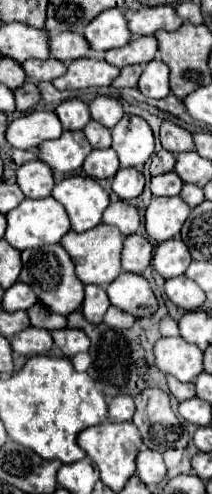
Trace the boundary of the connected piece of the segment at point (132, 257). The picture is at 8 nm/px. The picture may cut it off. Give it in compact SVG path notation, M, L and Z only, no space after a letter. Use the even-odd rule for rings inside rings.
M131 234L125 238L125 244L123 244L121 266L125 272L141 274L151 264L151 254L153 254L153 248L149 240L143 238L141 234Z

